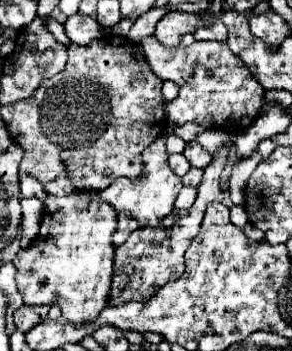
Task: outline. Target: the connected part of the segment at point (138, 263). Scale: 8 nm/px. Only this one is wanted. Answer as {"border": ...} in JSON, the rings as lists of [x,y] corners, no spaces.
{"border":[[[229,133],[227,145],[213,155],[211,165],[205,169],[203,181],[199,185],[197,201],[189,211],[174,208],[173,213],[171,213],[173,217],[168,215],[162,220],[168,223],[166,228],[157,226],[140,227],[135,233],[131,233],[127,243],[117,247],[115,273],[113,273],[113,283],[111,283],[111,291],[109,291],[109,301],[111,301],[109,305],[149,299],[165,283],[175,281],[183,275],[183,271],[185,271],[183,255],[185,255],[189,243],[193,241],[193,237],[199,233],[207,205],[213,203],[213,201],[223,201],[223,189],[219,185],[219,179],[221,179],[221,173],[223,173],[223,167],[227,163],[227,155],[229,155],[229,149],[231,149],[233,143],[235,143],[235,133]]]}

